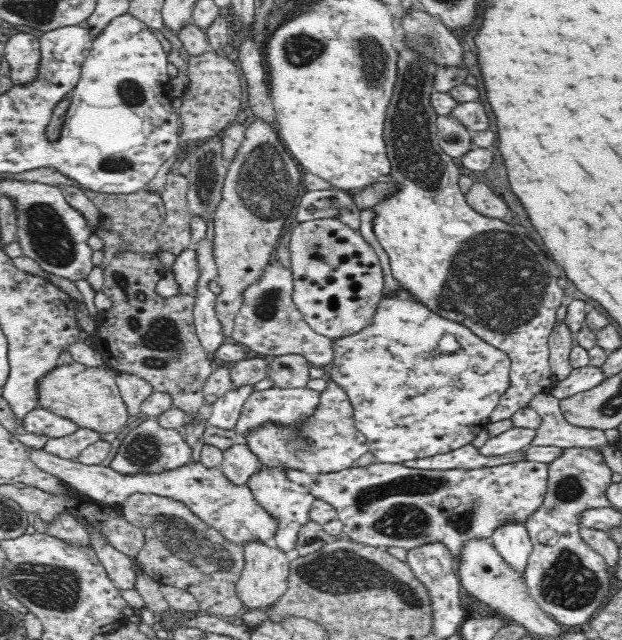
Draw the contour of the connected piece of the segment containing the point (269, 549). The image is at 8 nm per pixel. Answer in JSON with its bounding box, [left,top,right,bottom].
[235,542,290,611]

